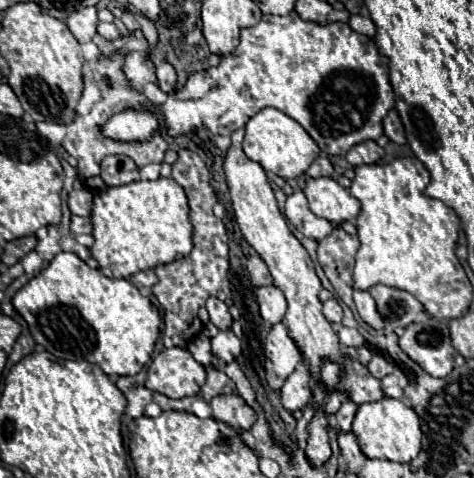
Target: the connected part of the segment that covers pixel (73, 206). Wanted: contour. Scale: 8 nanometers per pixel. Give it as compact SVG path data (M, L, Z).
M77 185L67 199L67 205L73 215L89 217L91 215L91 203L93 203L93 193L85 185Z

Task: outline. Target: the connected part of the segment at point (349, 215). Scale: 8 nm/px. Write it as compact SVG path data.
M309 177L303 193L309 201L309 209L331 223L355 219L361 209L359 201L331 177Z

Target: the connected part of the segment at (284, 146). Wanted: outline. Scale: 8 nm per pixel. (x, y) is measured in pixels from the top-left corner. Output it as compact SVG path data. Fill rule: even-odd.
M267 107L249 119L249 123L245 125L243 151L249 159L261 163L265 171L271 171L283 179L301 177L309 169L309 165L315 161L315 157L321 153L317 143L309 137L309 133L295 119L287 117L285 113L273 107Z

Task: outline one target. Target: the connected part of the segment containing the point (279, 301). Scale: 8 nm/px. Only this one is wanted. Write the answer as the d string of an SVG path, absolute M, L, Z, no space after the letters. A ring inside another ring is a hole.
M275 285L259 287L257 289L257 303L259 303L259 309L261 309L261 317L269 325L283 321L285 311L287 311L287 301L285 301L285 295L279 287L275 287Z

